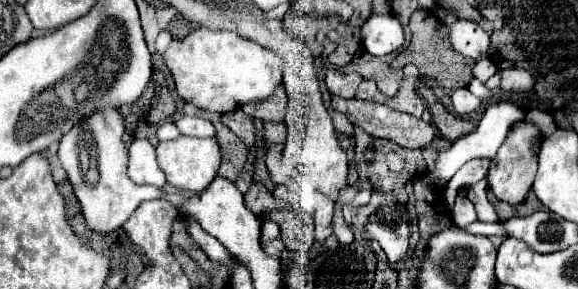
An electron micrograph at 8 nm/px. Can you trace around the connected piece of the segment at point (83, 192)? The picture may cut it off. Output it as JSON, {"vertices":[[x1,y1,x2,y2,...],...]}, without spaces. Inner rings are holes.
{"vertices":[[104,108,100,112,94,112,86,120,72,126,70,132,66,132,60,140,58,158,62,160,62,166,68,174,68,180,74,188,74,194,80,202,80,210,84,216,86,226,100,234,108,236,116,228,120,228,132,212,140,206,140,202,162,198,162,190,155,186,134,184,128,178,128,146,124,144,124,118,118,108],[90,166,96,166,100,172,98,184,90,186,86,182,86,172]]}

